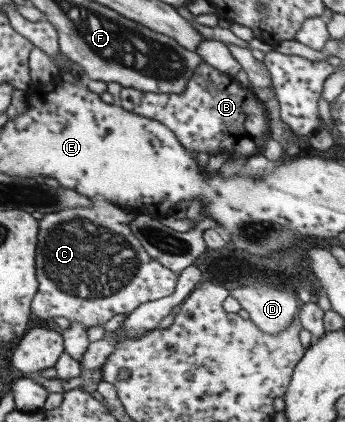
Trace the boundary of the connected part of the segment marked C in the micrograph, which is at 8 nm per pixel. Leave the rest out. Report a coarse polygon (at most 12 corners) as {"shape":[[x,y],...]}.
{"shape":[[97,198],[39,220],[41,320],[89,328],[173,294],[133,214]]}

